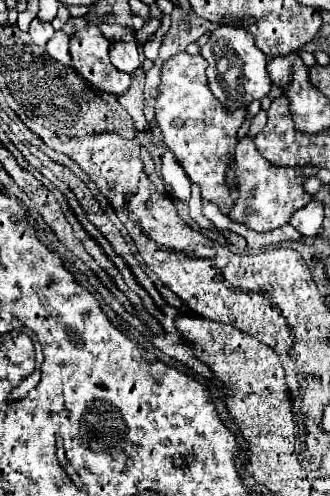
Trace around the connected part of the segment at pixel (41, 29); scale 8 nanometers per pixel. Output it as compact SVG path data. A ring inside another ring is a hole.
M34 18L30 22L30 28L28 28L32 40L38 44L38 46L46 46L46 42L50 40L50 36L54 34L54 28L50 26L50 22L44 22L40 18Z

